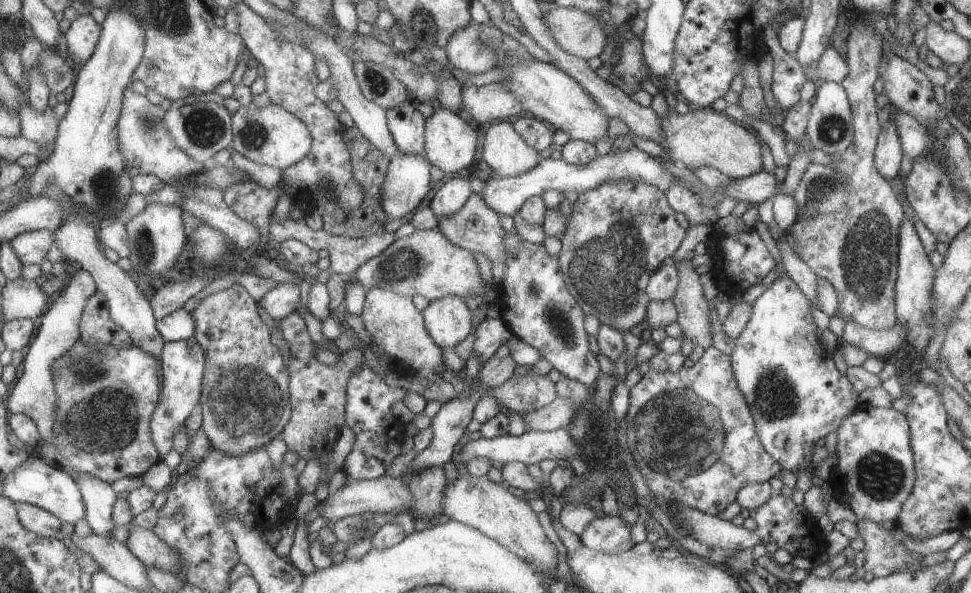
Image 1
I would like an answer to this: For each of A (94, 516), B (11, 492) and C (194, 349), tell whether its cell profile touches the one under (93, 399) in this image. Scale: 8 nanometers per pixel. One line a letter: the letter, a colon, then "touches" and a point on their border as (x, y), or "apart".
A: touches (91, 476)
B: touches (49, 463)
C: touches (149, 425)

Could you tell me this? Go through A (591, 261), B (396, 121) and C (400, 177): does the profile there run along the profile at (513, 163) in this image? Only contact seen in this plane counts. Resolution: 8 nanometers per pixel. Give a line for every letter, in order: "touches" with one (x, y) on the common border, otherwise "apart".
A: apart
B: apart
C: apart

